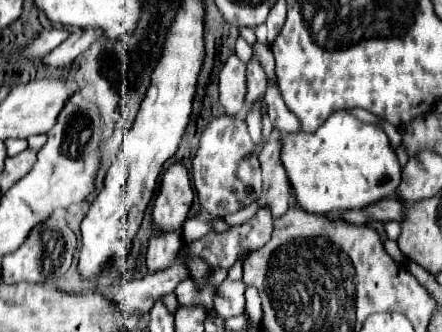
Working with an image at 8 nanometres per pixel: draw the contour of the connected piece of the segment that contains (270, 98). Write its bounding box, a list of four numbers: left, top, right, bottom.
[265,81,301,133]

